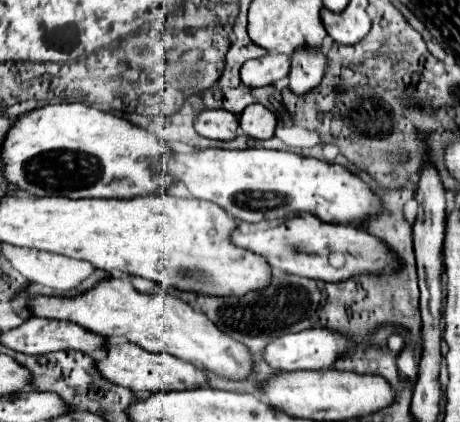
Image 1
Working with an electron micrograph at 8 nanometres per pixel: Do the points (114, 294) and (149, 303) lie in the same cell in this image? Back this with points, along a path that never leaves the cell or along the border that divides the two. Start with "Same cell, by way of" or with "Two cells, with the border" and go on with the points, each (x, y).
Same cell, by way of (150, 307)

